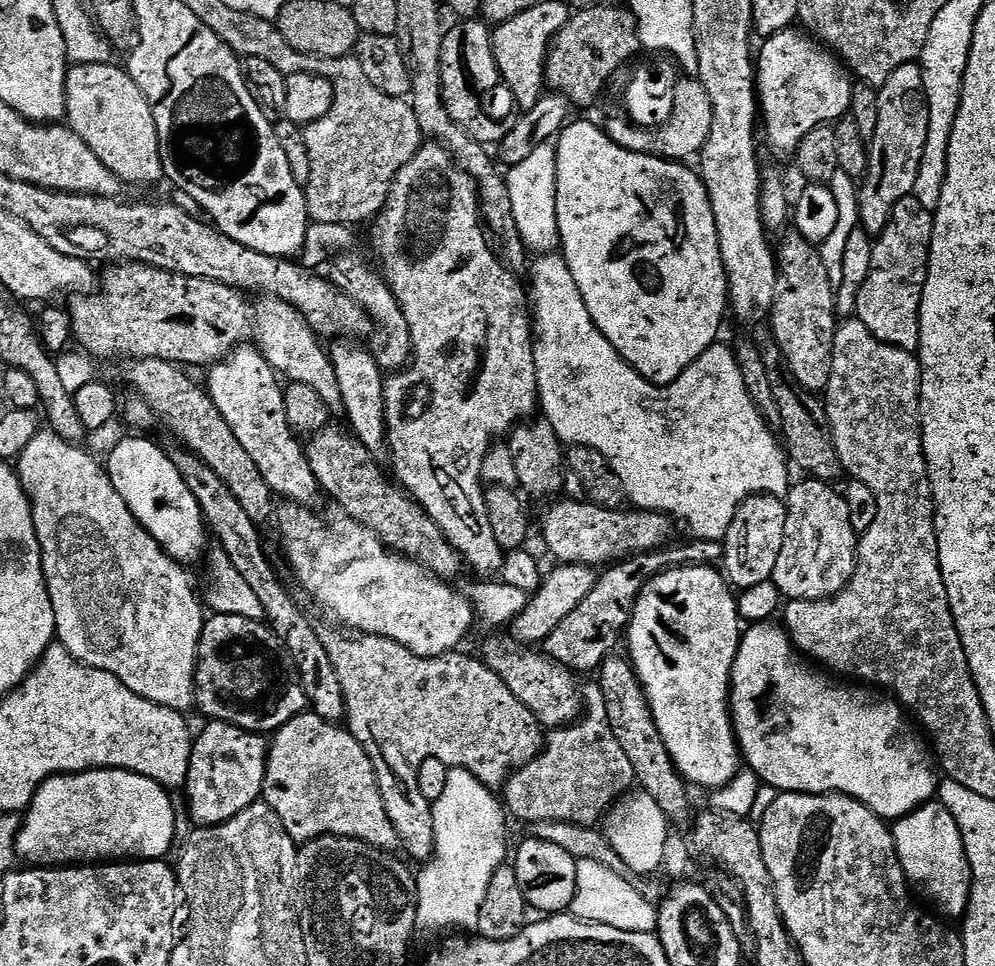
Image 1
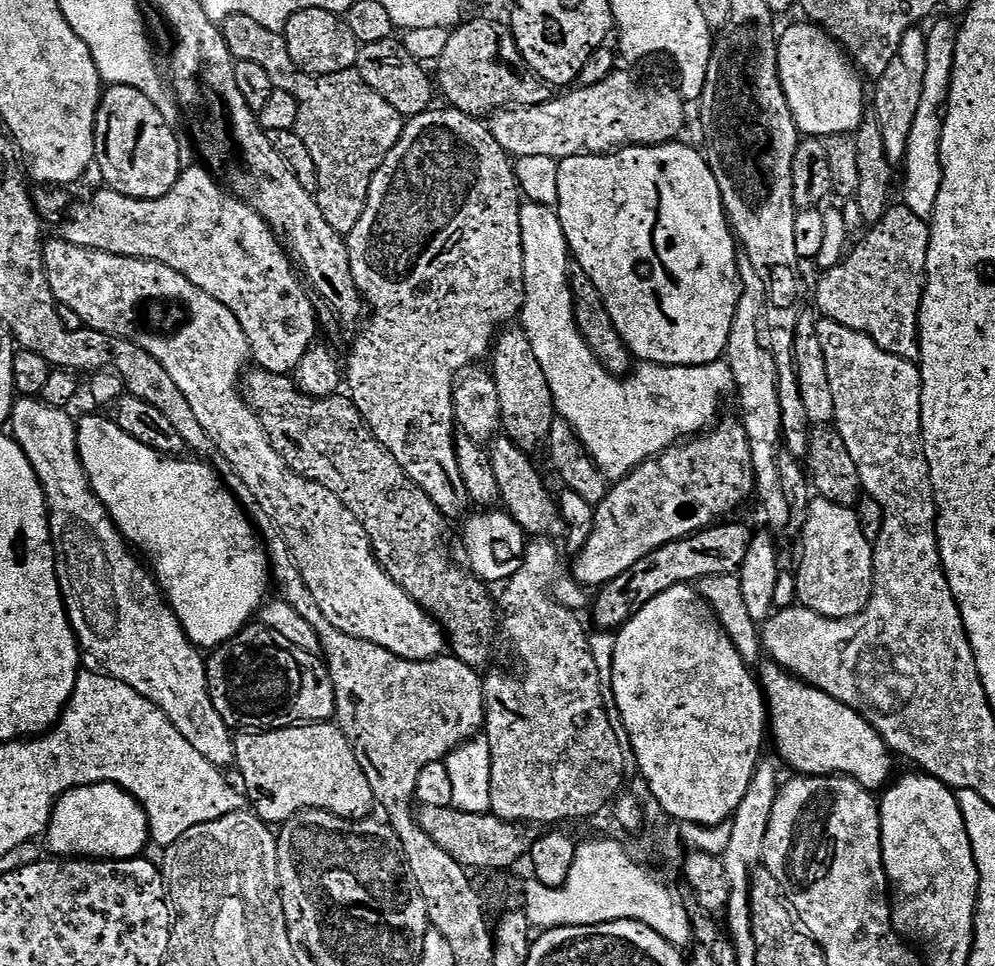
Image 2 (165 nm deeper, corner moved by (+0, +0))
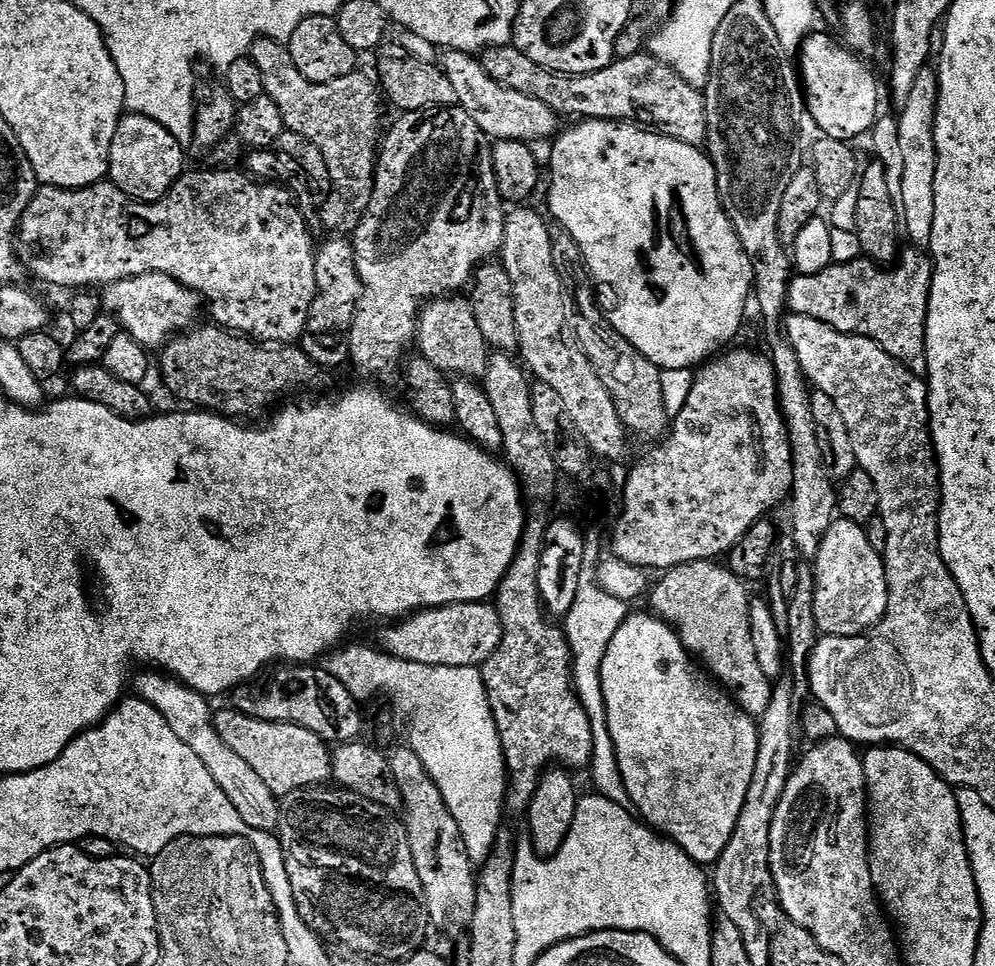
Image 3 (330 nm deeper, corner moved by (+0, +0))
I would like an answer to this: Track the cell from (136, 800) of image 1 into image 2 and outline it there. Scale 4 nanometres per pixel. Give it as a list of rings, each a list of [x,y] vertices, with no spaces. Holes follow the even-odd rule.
[[[91,784],[90,786],[82,786],[70,790],[66,794],[60,796],[60,800],[56,803],[56,809],[52,812],[52,817],[48,823],[48,830],[46,833],[47,851],[56,858],[91,858],[93,860],[134,860],[145,855],[144,847],[149,847],[150,837],[148,835],[148,819],[142,810],[142,806],[138,803],[133,796],[126,790],[122,790],[116,784]]]

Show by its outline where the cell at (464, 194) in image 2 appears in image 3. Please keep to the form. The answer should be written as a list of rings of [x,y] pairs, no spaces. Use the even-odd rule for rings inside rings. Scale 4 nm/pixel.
[[[459,106],[432,110],[427,114],[424,112],[406,112],[397,115],[397,117],[396,125],[389,132],[386,132],[382,143],[379,145],[376,162],[376,181],[372,187],[370,206],[351,237],[358,278],[362,282],[364,289],[360,295],[359,302],[356,304],[352,333],[348,336],[348,354],[351,367],[356,367],[364,376],[388,376],[395,368],[397,371],[398,365],[402,360],[400,352],[405,351],[404,353],[407,353],[409,351],[407,348],[411,349],[413,347],[416,338],[416,322],[420,309],[424,307],[427,301],[433,298],[439,298],[445,294],[459,293],[461,291],[460,287],[463,284],[465,287],[471,281],[473,272],[481,264],[491,261],[499,253],[502,246],[502,238],[504,237],[506,204],[501,199],[496,186],[495,172],[492,166],[492,148],[485,137],[484,131],[474,122],[474,118],[470,118],[470,114],[466,114],[463,108]]]

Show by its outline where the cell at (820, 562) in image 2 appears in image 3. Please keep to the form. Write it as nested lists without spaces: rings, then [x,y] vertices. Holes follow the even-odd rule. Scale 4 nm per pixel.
[[[836,518],[820,543],[814,561],[814,618],[825,636],[858,636],[873,628],[886,614],[888,583],[884,558],[870,546],[864,530],[863,524]]]

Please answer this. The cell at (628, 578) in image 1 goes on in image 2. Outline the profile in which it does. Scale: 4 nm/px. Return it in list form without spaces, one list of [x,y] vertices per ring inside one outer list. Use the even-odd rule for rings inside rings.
[[[717,522],[711,528],[703,528],[694,536],[687,536],[678,542],[670,542],[642,558],[642,562],[634,562],[626,574],[618,574],[610,583],[603,585],[591,605],[592,620],[597,624],[596,628],[600,630],[616,630],[628,623],[630,617],[635,612],[642,610],[646,602],[650,602],[658,594],[670,590],[679,584],[695,585],[702,578],[711,576],[735,576],[740,571],[742,562],[746,560],[746,550],[750,550],[750,542],[754,535],[753,529],[748,529],[744,524],[728,524],[732,522]]]

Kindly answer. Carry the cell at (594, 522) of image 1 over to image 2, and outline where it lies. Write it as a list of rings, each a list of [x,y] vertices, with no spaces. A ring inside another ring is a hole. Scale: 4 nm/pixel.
[[[500,434],[487,445],[490,462],[494,466],[494,475],[500,491],[500,504],[503,511],[518,522],[525,534],[532,538],[544,538],[549,535],[555,524],[561,523],[561,511],[555,495],[544,489],[544,480],[538,469],[532,465],[533,457],[514,444],[509,436]]]

